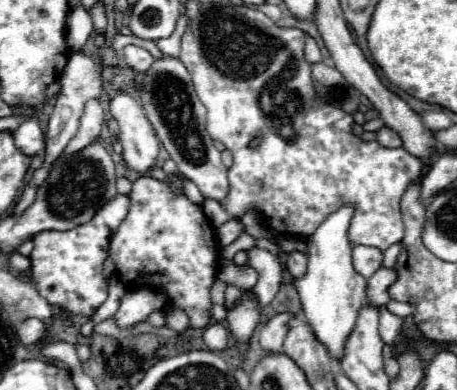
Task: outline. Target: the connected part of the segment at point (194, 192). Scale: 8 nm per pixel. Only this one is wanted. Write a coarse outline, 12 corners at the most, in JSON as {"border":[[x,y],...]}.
{"border":[[170,175],[181,180],[188,199],[195,204],[205,200],[198,187],[189,179]]}

